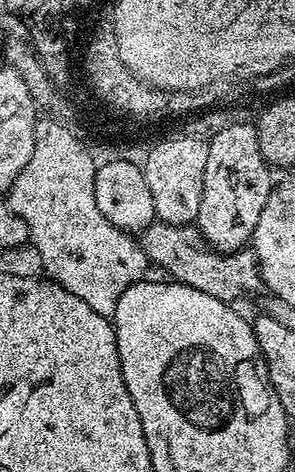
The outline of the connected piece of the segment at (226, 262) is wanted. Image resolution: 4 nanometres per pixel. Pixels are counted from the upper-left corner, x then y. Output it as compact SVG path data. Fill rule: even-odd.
M156 222L145 230L145 249L152 265L160 264L170 279L193 286L201 294L213 294L213 298L235 302L246 292L255 292L264 287L263 276L259 272L259 260L254 251L217 252L205 242L198 227L191 224L165 224Z

